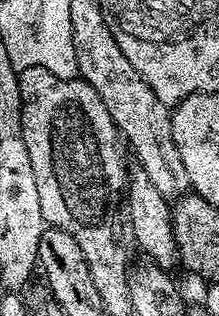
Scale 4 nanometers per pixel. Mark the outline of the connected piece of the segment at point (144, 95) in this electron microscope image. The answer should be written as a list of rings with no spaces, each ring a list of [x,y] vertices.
[[[116,40],[111,42],[109,75],[82,75],[81,78],[93,85],[93,89],[97,89],[97,97],[105,101],[105,109],[109,109],[120,134],[133,147],[136,164],[145,169],[146,176],[157,191],[166,199],[176,199],[186,194],[190,190],[190,183],[176,142],[172,140],[170,110],[159,100],[157,93],[149,89],[125,53],[121,53]]]

